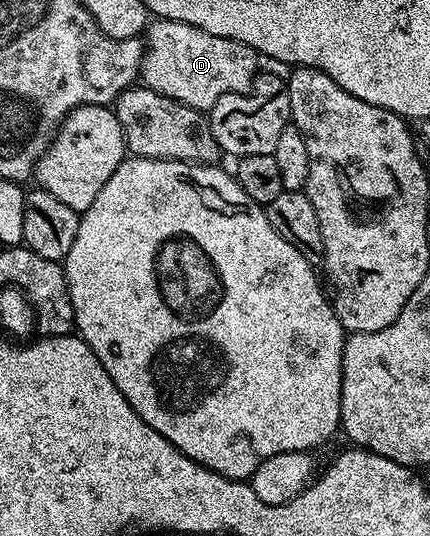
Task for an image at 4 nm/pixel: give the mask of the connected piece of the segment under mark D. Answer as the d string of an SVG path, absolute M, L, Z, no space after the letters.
M157 19L143 34L140 80L192 109L208 111L223 95L249 92L258 72L259 55L251 47L235 39L207 35L207 31L187 23Z

